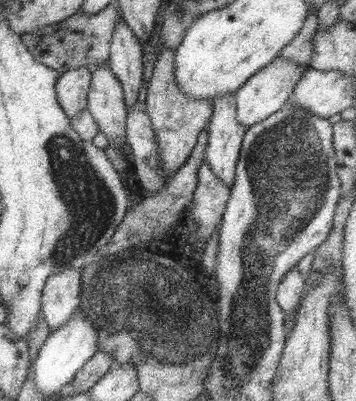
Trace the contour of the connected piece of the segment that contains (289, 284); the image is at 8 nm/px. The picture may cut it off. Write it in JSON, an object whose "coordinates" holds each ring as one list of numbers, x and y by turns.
{"coordinates":[[297,266,289,268,281,278,276,290,276,301,284,313,284,328,288,331,293,325,293,314,296,314,299,296,305,287,304,276,299,274]]}

